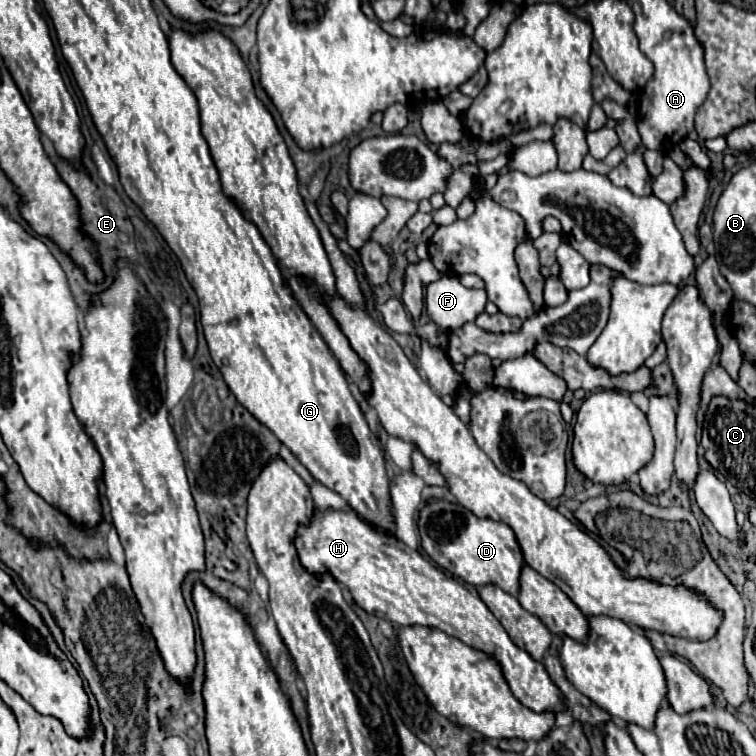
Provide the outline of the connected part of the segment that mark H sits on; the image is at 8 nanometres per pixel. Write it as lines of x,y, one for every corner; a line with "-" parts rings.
315,508
311,522
297,528
295,546
305,570
317,578
329,572
337,582
347,586
355,604
365,612
397,626
419,624
439,628
467,646
493,656
501,666
513,696
533,712
559,714
567,708
561,690
551,680
543,662
533,660
525,650
513,644
483,600
477,594
473,596
463,582
441,572
401,540
381,534
367,522
359,520
353,512

